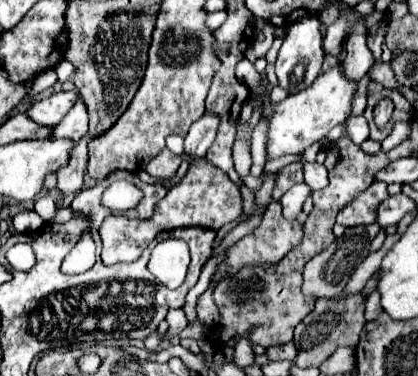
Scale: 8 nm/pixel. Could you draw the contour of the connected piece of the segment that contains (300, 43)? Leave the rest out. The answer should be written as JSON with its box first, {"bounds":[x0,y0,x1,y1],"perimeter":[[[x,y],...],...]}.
{"bounds":[276,16,324,94],"perimeter":[[[306,16],[302,20],[294,22],[286,30],[280,54],[276,58],[276,76],[280,80],[280,86],[286,88],[290,94],[298,92],[300,88],[310,86],[322,70],[322,60],[324,60],[324,50],[322,50],[320,20],[316,16]]]}

